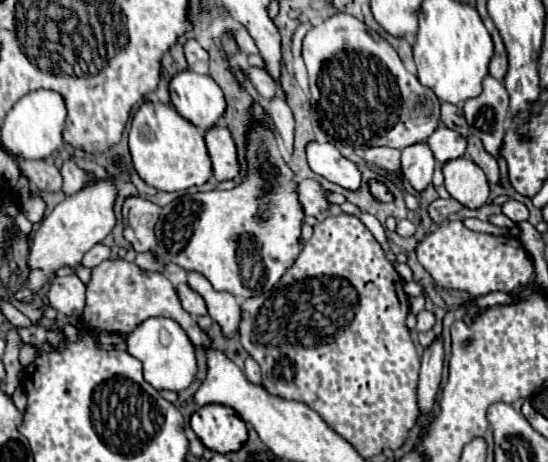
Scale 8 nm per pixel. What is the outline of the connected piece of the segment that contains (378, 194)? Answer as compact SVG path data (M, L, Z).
M378 178L368 180L368 188L370 188L370 194L372 194L374 200L380 200L380 202L390 202L390 200L394 200L394 194L392 194L392 192L388 190L388 186L386 186L382 180L378 180Z

